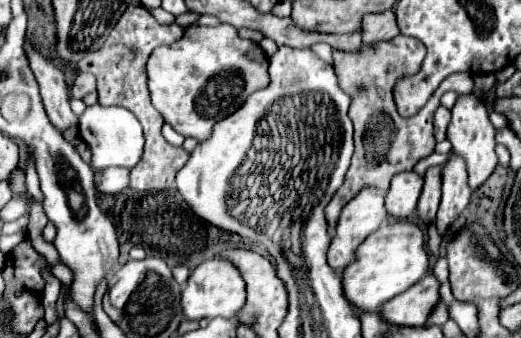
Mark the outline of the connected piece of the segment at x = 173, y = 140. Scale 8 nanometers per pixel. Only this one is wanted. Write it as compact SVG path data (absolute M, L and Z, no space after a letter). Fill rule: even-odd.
M169 123L163 125L163 137L165 137L171 145L183 145L183 141L185 141L185 137L183 137L181 133L177 133Z

